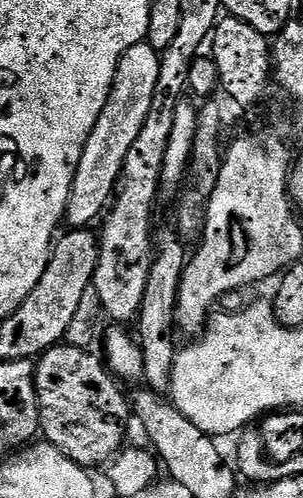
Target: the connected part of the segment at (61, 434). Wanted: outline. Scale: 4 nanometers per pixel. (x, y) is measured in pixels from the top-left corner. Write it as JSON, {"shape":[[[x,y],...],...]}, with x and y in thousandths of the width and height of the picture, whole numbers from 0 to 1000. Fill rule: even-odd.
{"shape":[[[191,693],[152,705],[116,729],[122,811],[135,823],[132,871],[168,894],[182,894],[182,902],[284,942],[343,940],[416,896],[413,847],[432,841],[432,809],[419,793],[399,787],[403,771],[347,735],[337,715],[307,709],[294,701]]]}

